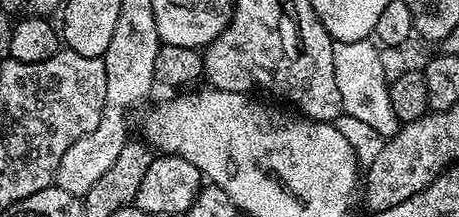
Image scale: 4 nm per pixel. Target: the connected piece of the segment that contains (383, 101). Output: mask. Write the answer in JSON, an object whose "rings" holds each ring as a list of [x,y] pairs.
{"rings":[[[369,39],[364,41],[337,42],[333,48],[333,67],[336,68],[336,86],[340,91],[342,111],[365,122],[384,139],[391,138],[401,129],[402,124],[392,109],[390,85],[380,59],[380,48]]]}

